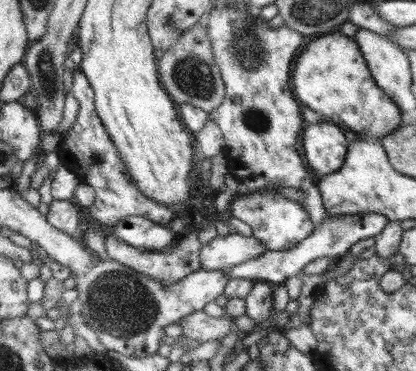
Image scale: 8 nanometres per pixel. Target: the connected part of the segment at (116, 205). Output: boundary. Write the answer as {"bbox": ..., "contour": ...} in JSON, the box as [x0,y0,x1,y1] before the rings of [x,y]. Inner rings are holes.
{"bbox":[60,69,177,227],"contour":[[[78,69],[73,70],[74,82],[71,93],[78,101],[78,119],[71,127],[65,143],[60,147],[60,155],[64,164],[77,174],[80,183],[84,182],[92,186],[95,190],[95,203],[90,208],[90,216],[98,220],[100,224],[114,227],[121,218],[144,217],[156,224],[169,226],[171,221],[177,216],[174,206],[158,204],[151,198],[144,196],[141,190],[131,180],[126,172],[125,164],[120,158],[120,153],[114,142],[111,141],[105,126],[100,117],[96,114],[94,103],[94,90],[84,73]]]}

